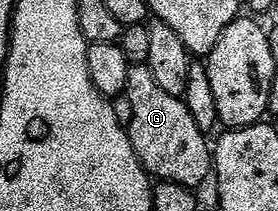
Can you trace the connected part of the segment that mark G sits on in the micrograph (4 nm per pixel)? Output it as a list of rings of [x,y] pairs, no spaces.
[[[133,65],[128,80],[128,92],[126,94],[134,107],[134,119],[126,127],[128,138],[142,163],[142,167],[148,172],[149,177],[156,181],[169,181],[185,185],[187,189],[199,190],[199,185],[204,180],[209,180],[214,169],[214,153],[210,148],[209,138],[194,123],[194,115],[190,115],[188,105],[183,99],[174,95],[166,95],[158,83],[154,83],[154,75],[150,75],[147,65]]]

